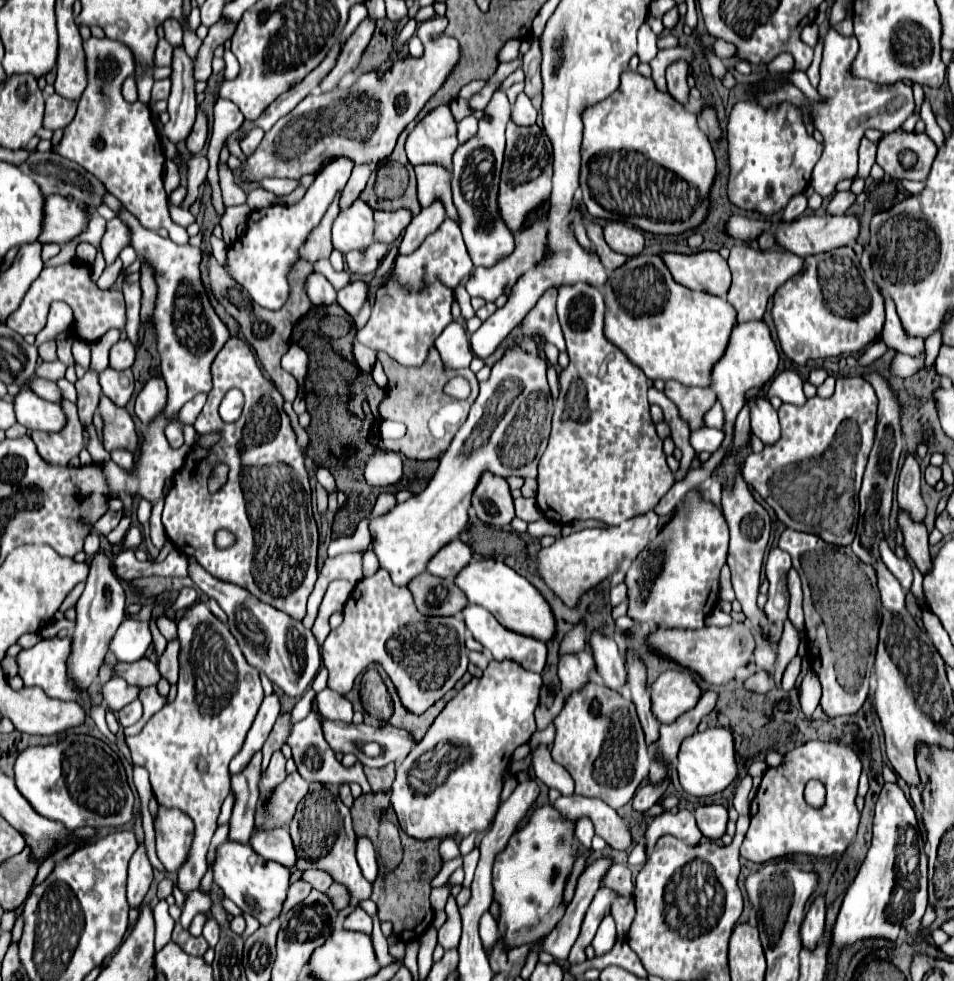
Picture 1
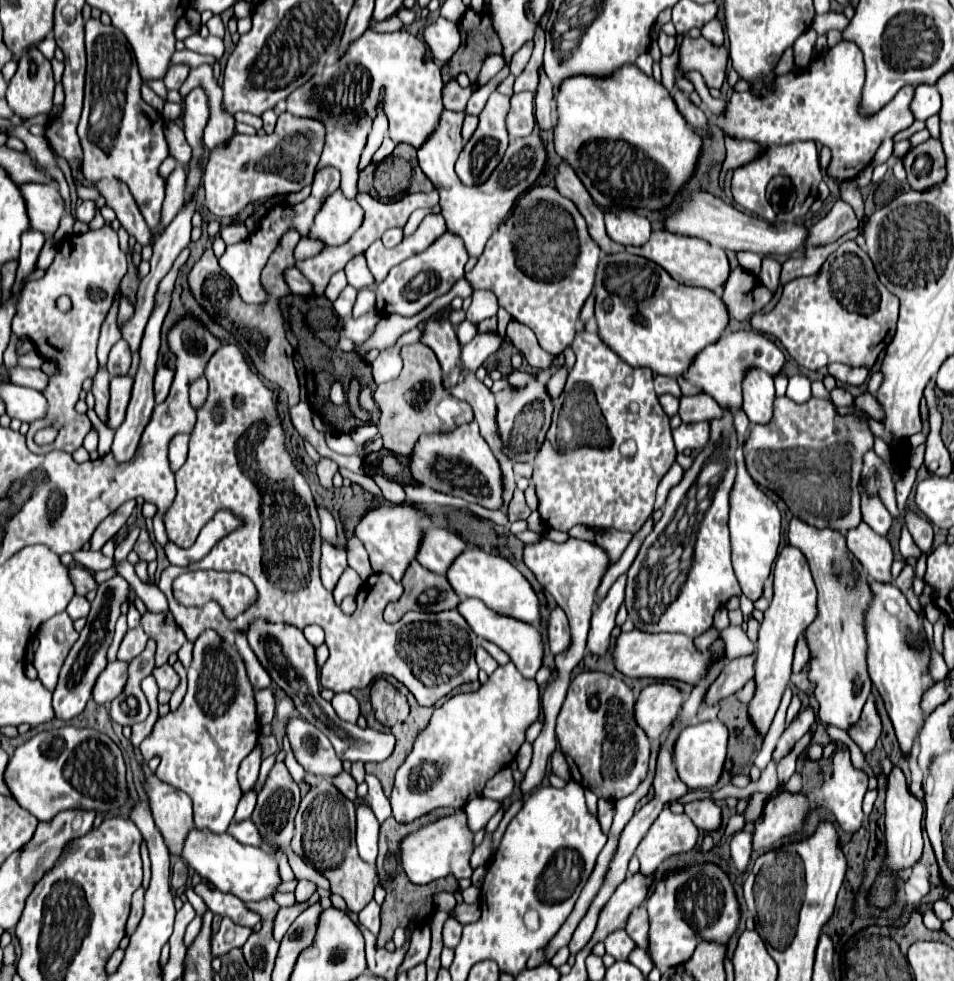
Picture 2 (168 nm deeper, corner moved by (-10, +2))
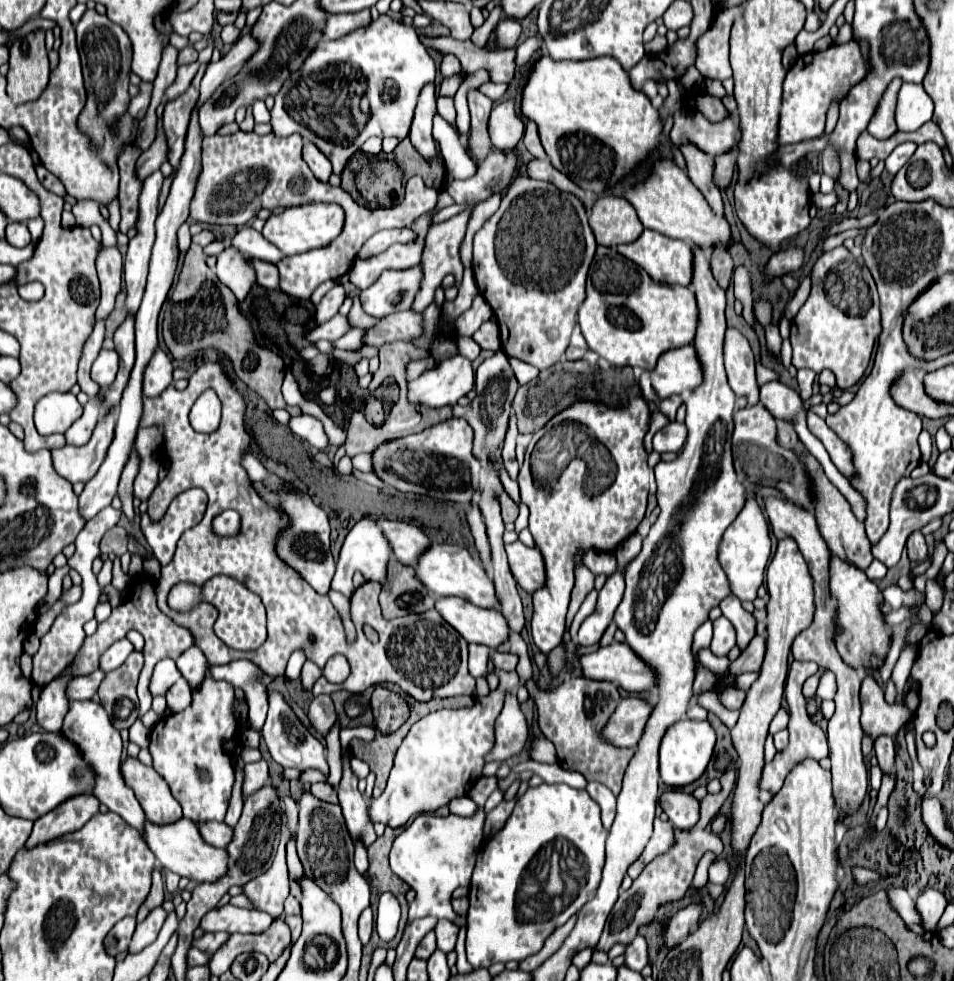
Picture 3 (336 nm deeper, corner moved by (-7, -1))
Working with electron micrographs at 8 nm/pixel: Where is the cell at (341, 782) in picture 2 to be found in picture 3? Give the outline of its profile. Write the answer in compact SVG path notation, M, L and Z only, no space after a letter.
M313 783L311 795L321 799L321 801L327 801L327 803L337 803L337 793L329 783Z

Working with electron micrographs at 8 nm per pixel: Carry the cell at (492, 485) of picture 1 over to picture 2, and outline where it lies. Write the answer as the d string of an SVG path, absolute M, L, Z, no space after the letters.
M476 422L458 426L448 434L426 434L418 440L410 460L410 472L416 482L444 494L460 496L466 502L476 502L488 510L504 508L504 474L486 440L480 436Z

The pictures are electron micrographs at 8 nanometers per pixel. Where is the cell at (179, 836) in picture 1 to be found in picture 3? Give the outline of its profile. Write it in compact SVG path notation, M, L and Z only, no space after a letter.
M127 757L121 763L121 773L125 783L135 791L135 797L151 823L173 823L183 817L181 805L169 793L165 779L153 767L143 765L135 757Z

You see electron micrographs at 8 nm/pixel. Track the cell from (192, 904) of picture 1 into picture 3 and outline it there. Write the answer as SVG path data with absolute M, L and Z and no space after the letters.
M223 905L221 909L209 911L201 919L199 927L205 933L217 933L217 931L225 931L225 933L263 933L263 931L269 929L271 923L273 923L273 917L263 913L263 911L241 909L241 907L235 907L235 905Z

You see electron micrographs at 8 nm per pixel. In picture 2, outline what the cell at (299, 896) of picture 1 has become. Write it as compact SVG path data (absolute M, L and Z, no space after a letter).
M314 894L310 900L306 900L306 902L296 902L296 904L292 904L292 906L286 906L286 908L280 908L280 912L276 914L276 920L274 920L274 938L280 942L282 940L282 936L286 934L286 930L290 928L290 924L298 918L298 914L304 910L304 908L308 908L308 906L312 906L314 902L318 902L318 894Z

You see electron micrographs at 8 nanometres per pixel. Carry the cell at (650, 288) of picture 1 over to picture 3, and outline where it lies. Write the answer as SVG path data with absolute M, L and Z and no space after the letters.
M597 247L585 293L587 297L577 311L577 323L587 347L609 365L629 365L651 371L663 351L687 345L695 337L695 293L683 285L653 281L639 265L625 259L615 247Z

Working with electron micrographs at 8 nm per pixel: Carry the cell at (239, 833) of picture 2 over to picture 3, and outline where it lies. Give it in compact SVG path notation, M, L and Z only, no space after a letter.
M197 823L197 827L205 843L213 847L227 847L227 843L233 837L233 829L227 827L225 823Z

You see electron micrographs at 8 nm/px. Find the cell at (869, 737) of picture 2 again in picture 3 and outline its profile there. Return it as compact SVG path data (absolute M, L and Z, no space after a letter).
M867 673L861 681L861 707L861 725L873 739L879 735L895 735L913 715L905 705L887 705L883 689L871 673Z

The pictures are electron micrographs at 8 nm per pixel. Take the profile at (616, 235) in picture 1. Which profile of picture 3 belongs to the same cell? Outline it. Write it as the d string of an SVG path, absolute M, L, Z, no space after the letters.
M601 195L593 203L589 225L593 227L597 243L609 247L633 243L643 233L633 205L615 195Z

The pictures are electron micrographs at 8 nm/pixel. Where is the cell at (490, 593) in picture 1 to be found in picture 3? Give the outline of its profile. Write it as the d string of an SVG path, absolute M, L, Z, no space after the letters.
M431 543L421 553L421 559L417 559L413 569L415 569L417 579L423 583L423 587L429 591L429 595L433 595L435 599L455 595L477 607L485 607L485 609L491 609L497 605L493 579L485 573L481 563L469 555L469 551L465 547L449 545L449 543Z

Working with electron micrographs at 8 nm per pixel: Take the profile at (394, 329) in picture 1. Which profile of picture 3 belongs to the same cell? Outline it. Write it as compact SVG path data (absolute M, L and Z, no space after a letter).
M335 315L335 317L329 319L327 323L317 325L317 327L313 327L311 331L307 331L307 333L305 333L305 339L307 339L309 343L317 343L319 339L335 341L335 339L343 337L347 331L349 331L347 317L343 317L343 315Z

